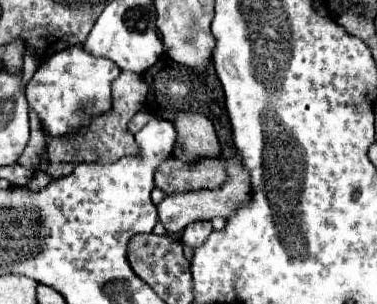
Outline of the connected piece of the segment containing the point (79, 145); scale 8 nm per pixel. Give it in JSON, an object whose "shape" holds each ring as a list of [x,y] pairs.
{"shape":[[[123,71],[111,85],[113,98],[112,109],[109,113],[103,113],[101,117],[93,117],[85,129],[79,129],[75,135],[65,137],[45,137],[45,159],[49,167],[45,173],[49,173],[53,179],[61,179],[69,175],[77,163],[113,163],[119,161],[125,155],[137,153],[137,143],[133,139],[133,133],[129,133],[127,123],[133,119],[133,115],[143,107],[145,95],[147,95],[147,83],[137,73]]]}

